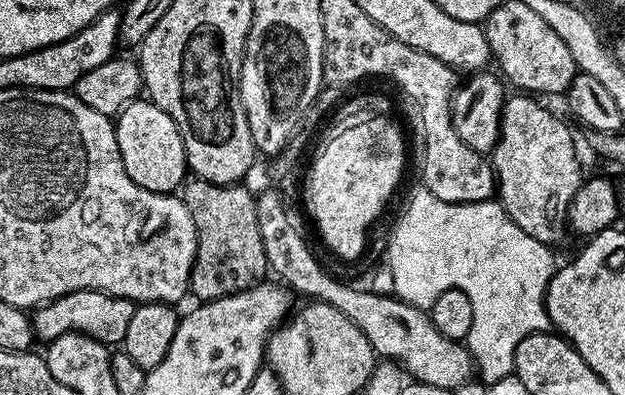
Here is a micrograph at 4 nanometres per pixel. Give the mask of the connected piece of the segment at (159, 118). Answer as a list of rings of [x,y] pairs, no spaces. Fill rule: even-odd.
[[[148,101],[128,103],[116,116],[117,140],[127,177],[143,189],[164,195],[176,192],[187,178],[185,150],[179,129],[163,109]],[[142,102],[142,103],[141,103]]]

